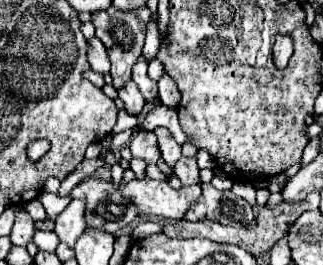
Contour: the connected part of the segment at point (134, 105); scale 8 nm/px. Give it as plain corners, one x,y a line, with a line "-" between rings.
130,80
124,88
120,88
118,96
124,100
124,110
126,110
126,114
138,116
138,114
142,112
142,108
144,108
144,98
140,96
140,92
136,92
136,84
132,84
132,80

